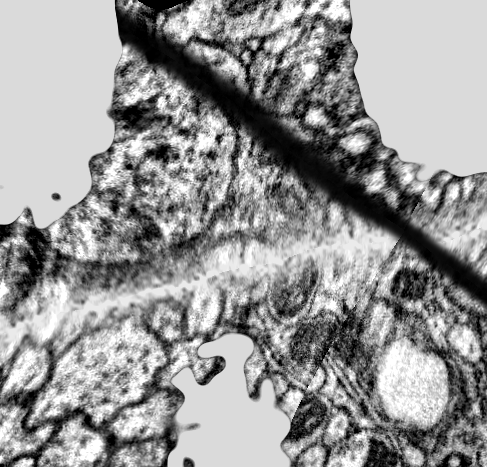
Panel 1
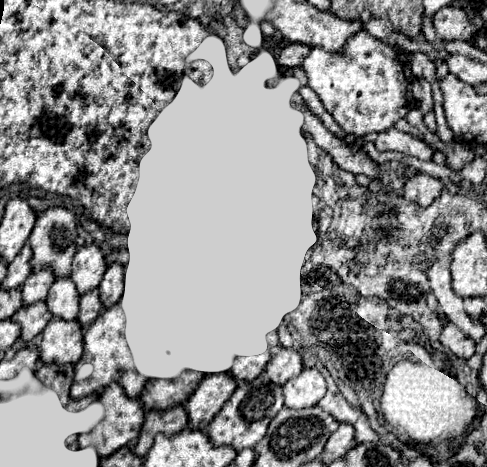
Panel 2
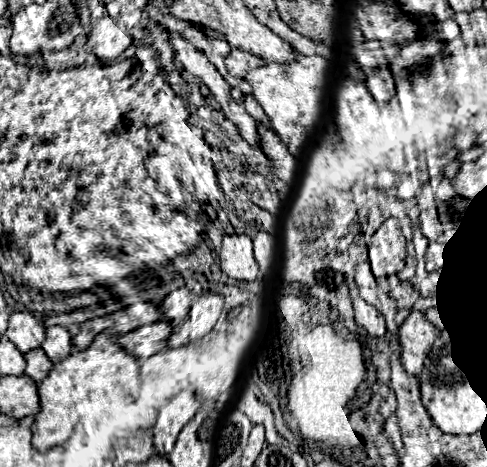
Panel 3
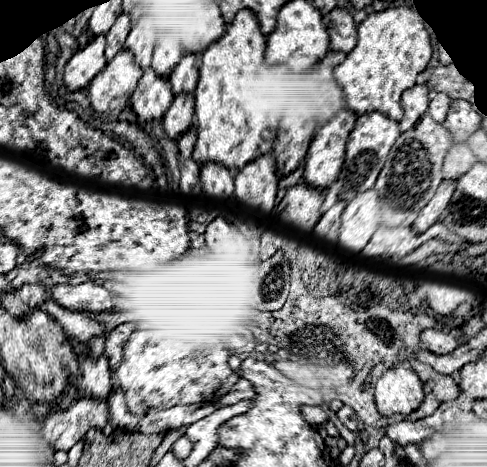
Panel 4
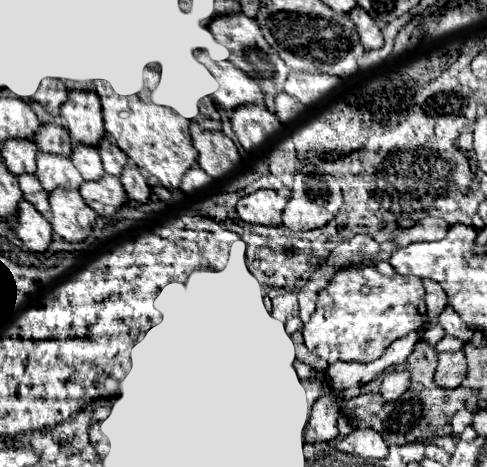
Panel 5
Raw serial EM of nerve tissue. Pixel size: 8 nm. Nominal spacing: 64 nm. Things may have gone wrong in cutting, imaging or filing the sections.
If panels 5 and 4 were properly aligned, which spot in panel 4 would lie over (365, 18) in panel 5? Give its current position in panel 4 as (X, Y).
(442, 203)

